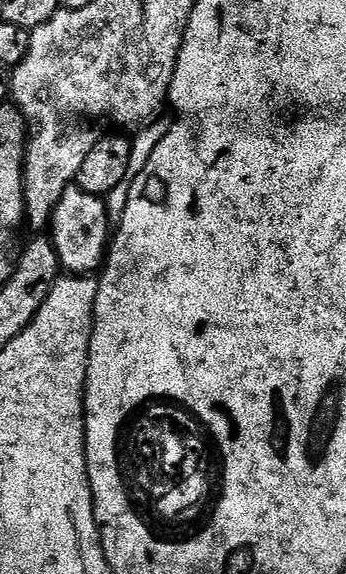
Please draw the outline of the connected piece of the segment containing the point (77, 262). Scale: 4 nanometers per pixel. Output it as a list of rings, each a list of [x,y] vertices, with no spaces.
[[[76,183],[68,186],[50,216],[48,238],[55,247],[61,268],[67,274],[97,274],[103,268],[112,240],[112,218],[105,200],[84,191]]]

